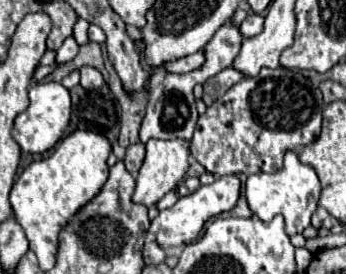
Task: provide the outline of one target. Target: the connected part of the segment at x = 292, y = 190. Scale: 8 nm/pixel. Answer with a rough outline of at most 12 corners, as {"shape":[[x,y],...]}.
{"shape":[[295,152],[279,172],[251,174],[245,196],[263,222],[309,226],[321,182]]}

